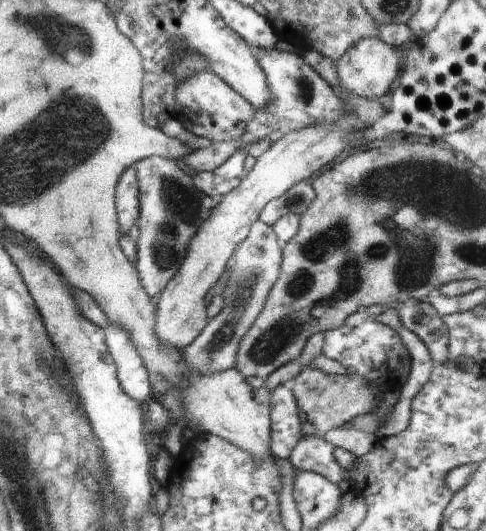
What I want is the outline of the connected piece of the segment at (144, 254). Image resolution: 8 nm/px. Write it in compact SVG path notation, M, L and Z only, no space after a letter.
M153 156L136 162L134 167L140 201L139 217L134 227L137 248L134 266L141 285L151 299L156 299L177 273L189 240L219 202L195 187L192 177L179 169L173 160Z

